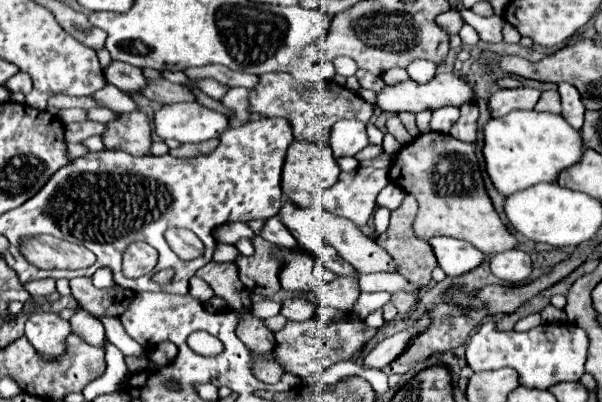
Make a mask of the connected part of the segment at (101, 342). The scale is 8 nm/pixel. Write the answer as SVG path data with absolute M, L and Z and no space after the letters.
M76 310L74 316L70 318L70 326L72 332L76 332L82 340L86 340L92 346L104 348L106 346L106 334L104 334L104 326L98 318L90 316L86 310Z

